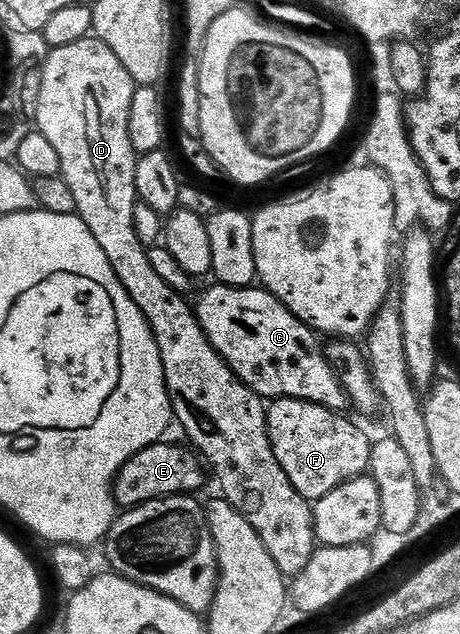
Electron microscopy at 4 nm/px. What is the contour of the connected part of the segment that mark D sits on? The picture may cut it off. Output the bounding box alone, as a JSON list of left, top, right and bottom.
[36,38,319,578]

